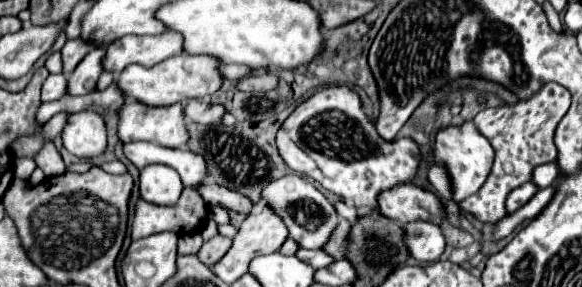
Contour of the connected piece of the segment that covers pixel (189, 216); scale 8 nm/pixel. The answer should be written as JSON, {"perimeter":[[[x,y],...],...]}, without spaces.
{"perimeter":[[[185,187],[179,201],[167,207],[139,199],[135,203],[131,239],[141,239],[161,231],[175,231],[179,235],[197,231],[207,221],[207,213],[201,195],[191,187]]]}

